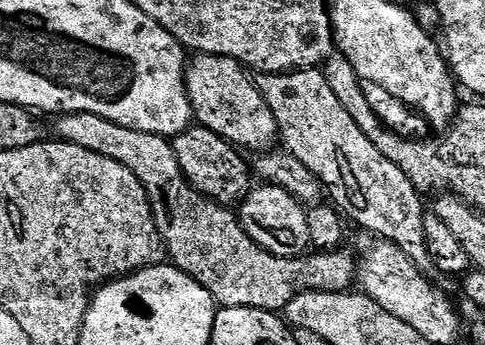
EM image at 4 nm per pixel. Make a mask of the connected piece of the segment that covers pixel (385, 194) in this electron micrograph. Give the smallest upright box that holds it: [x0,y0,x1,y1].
[259,69,431,268]

